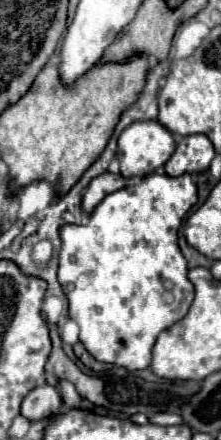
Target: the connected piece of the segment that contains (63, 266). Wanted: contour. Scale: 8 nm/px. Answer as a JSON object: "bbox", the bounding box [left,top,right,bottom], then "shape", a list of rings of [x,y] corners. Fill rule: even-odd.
{"bbox":[59,173,197,369],"shape":[[[151,173],[139,183],[105,195],[93,209],[87,225],[67,223],[59,229],[59,283],[69,299],[69,317],[81,329],[79,339],[97,361],[127,369],[149,367],[157,335],[187,315],[195,297],[195,287],[187,277],[187,261],[179,251],[177,233],[187,211],[195,203],[197,187],[191,175],[167,177],[165,173]]]}

